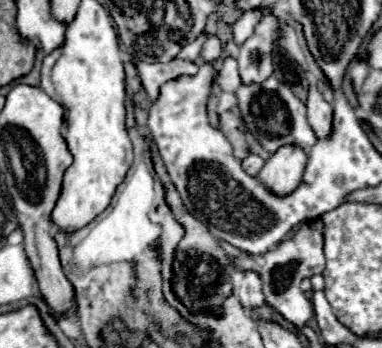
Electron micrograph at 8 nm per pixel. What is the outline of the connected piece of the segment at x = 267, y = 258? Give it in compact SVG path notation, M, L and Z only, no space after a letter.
M314 219L314 221L302 223L302 227L294 233L294 237L278 243L274 249L270 249L264 255L260 279L264 283L266 303L298 329L302 329L306 325L306 321L314 315L312 303L308 301L306 293L300 291L300 283L302 283L302 279L318 275L324 271L324 251L322 249L324 249L322 221Z

